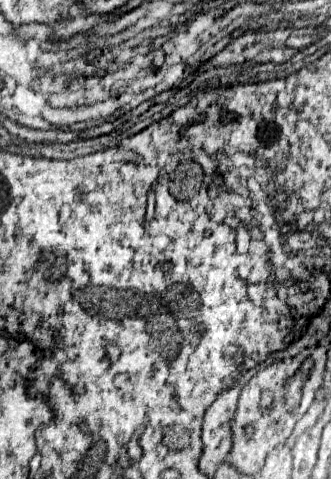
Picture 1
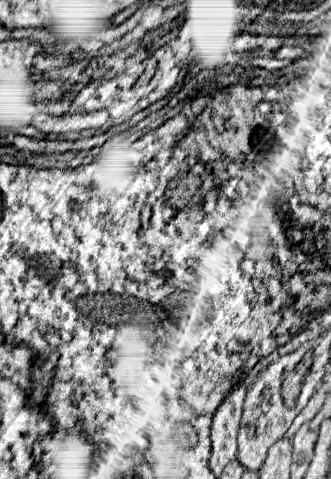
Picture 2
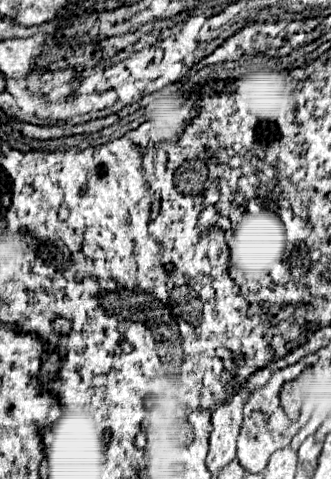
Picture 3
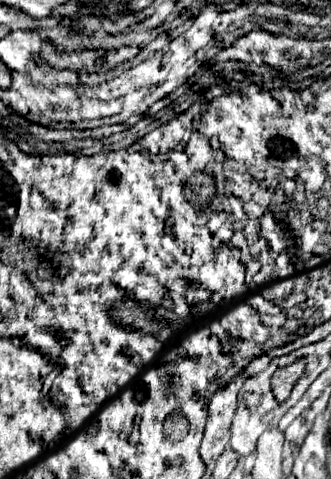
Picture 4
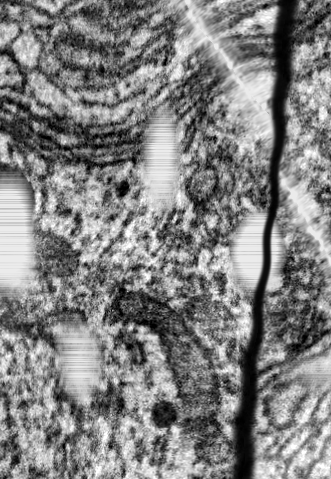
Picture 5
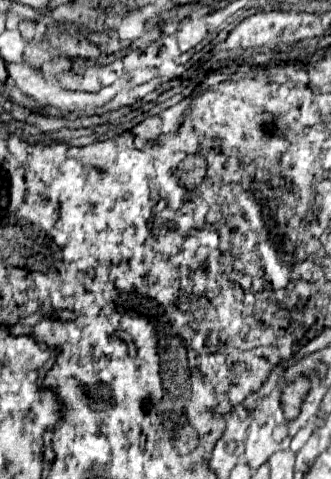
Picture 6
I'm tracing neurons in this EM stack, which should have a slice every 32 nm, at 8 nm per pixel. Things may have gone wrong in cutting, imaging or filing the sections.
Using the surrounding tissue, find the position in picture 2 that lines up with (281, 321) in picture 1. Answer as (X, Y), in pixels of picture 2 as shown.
(284, 313)

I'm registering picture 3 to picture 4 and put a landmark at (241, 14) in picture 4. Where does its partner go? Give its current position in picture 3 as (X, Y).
(230, 12)

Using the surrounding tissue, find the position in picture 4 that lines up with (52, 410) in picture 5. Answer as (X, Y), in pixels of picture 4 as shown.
(36, 412)

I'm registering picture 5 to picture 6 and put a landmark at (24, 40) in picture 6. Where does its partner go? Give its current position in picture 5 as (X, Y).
(39, 44)

